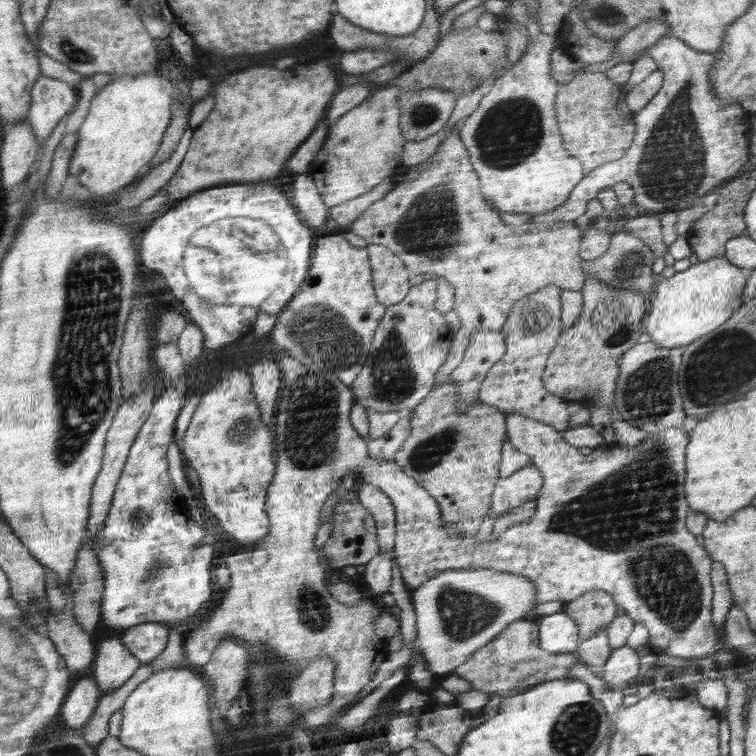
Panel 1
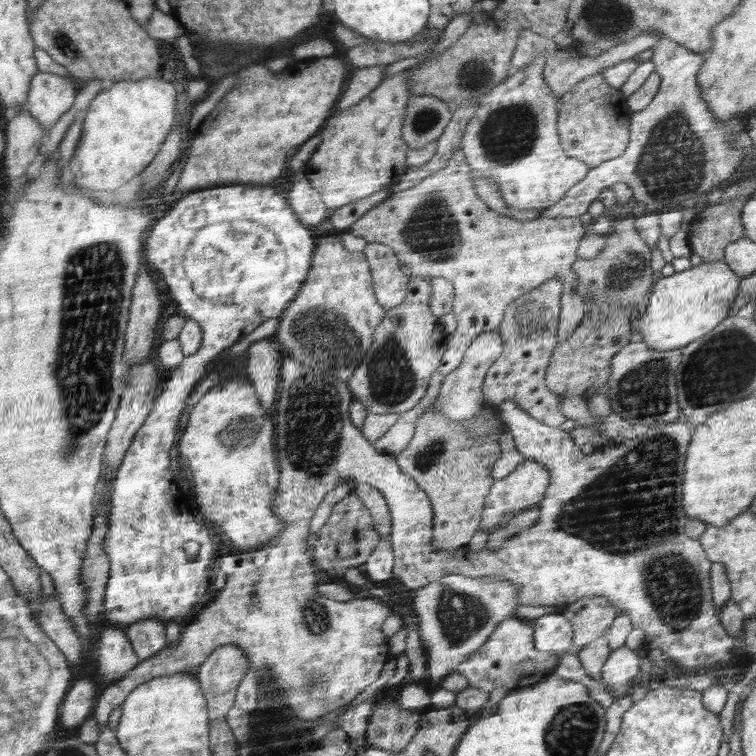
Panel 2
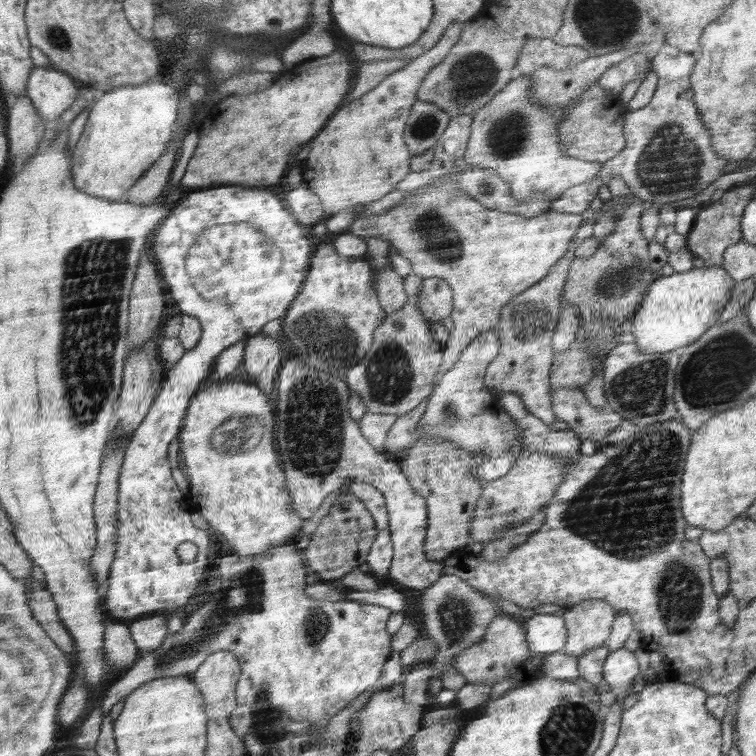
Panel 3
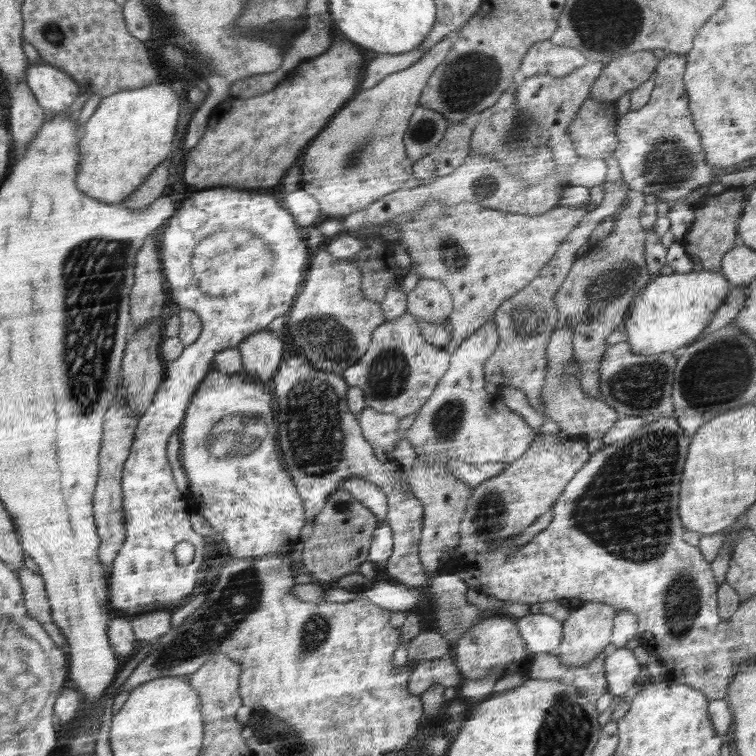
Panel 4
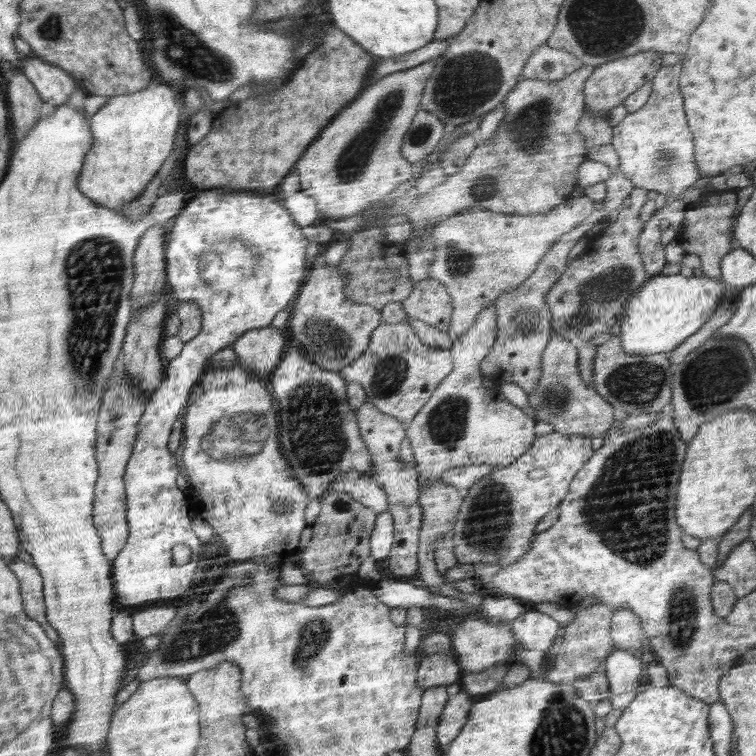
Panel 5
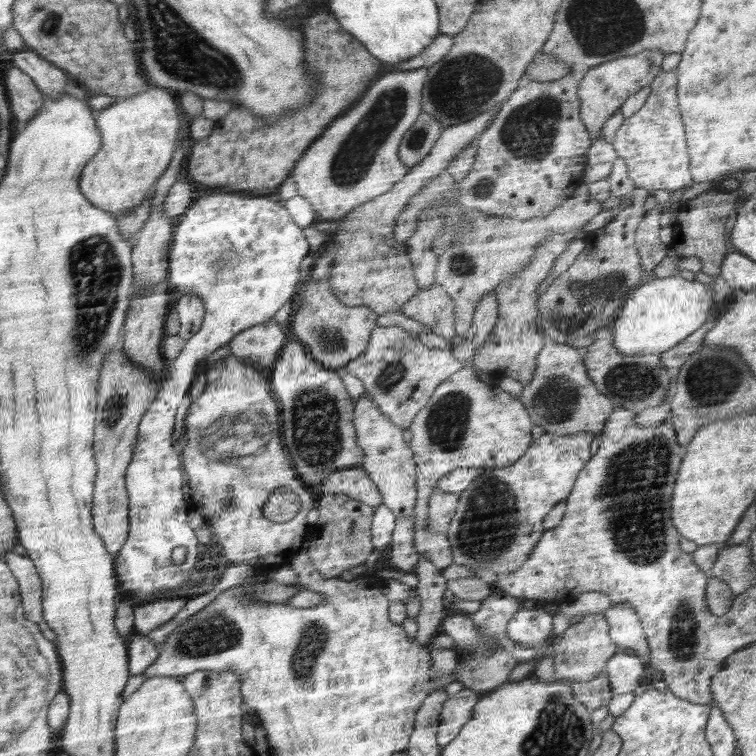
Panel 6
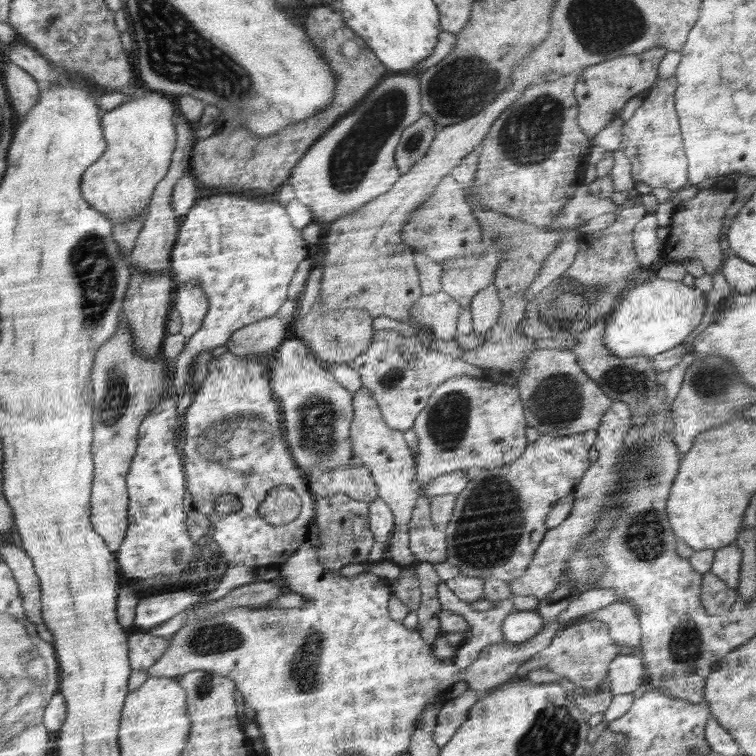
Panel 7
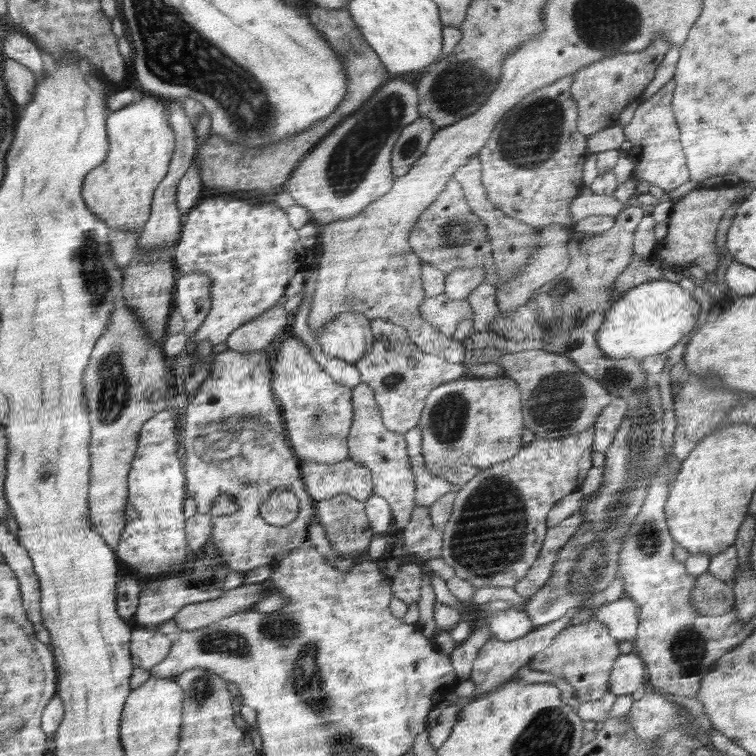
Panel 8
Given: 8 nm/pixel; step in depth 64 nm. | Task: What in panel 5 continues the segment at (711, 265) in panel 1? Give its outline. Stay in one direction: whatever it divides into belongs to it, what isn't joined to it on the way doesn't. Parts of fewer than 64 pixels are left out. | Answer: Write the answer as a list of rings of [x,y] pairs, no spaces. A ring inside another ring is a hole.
[[[680,273],[674,275],[662,275],[650,277],[643,288],[634,293],[634,296],[626,304],[626,309],[620,320],[620,332],[618,332],[620,346],[626,354],[656,354],[668,353],[680,346],[688,336],[692,336],[706,320],[710,320],[714,308],[721,302],[721,296],[726,291],[727,284],[721,278],[710,278],[706,274],[692,277],[684,277]]]

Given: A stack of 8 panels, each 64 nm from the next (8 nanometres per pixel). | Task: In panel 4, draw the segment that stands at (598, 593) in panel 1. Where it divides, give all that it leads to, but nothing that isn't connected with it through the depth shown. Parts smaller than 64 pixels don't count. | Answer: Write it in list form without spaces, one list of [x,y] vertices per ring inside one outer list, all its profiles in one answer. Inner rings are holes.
[[[588,601],[570,611],[567,621],[563,623],[563,642],[556,650],[561,664],[570,664],[575,668],[585,666],[601,652],[610,649],[613,618],[616,613],[617,610],[613,606],[594,601]]]

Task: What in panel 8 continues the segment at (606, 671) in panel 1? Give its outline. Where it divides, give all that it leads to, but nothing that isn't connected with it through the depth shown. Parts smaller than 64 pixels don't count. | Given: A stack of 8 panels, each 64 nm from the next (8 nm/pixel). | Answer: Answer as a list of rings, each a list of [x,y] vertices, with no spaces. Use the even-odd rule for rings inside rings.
[[[636,652],[621,654],[618,660],[614,661],[614,668],[611,672],[611,691],[614,696],[632,695],[644,684],[644,663]]]

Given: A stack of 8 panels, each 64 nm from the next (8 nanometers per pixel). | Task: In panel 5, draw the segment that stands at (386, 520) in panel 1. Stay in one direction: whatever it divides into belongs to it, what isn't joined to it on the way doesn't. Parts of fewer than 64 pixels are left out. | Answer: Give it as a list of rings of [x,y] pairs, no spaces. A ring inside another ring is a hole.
[[[363,472],[342,473],[332,482],[331,491],[344,492],[360,504],[376,511],[377,514],[388,508],[387,492]]]

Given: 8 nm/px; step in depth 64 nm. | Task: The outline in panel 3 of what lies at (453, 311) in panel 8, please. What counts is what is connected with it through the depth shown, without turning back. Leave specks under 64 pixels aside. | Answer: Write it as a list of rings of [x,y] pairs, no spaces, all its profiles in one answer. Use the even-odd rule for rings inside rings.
[[[438,277],[423,279],[417,294],[419,311],[430,321],[448,318],[453,309],[453,292],[445,280]]]

